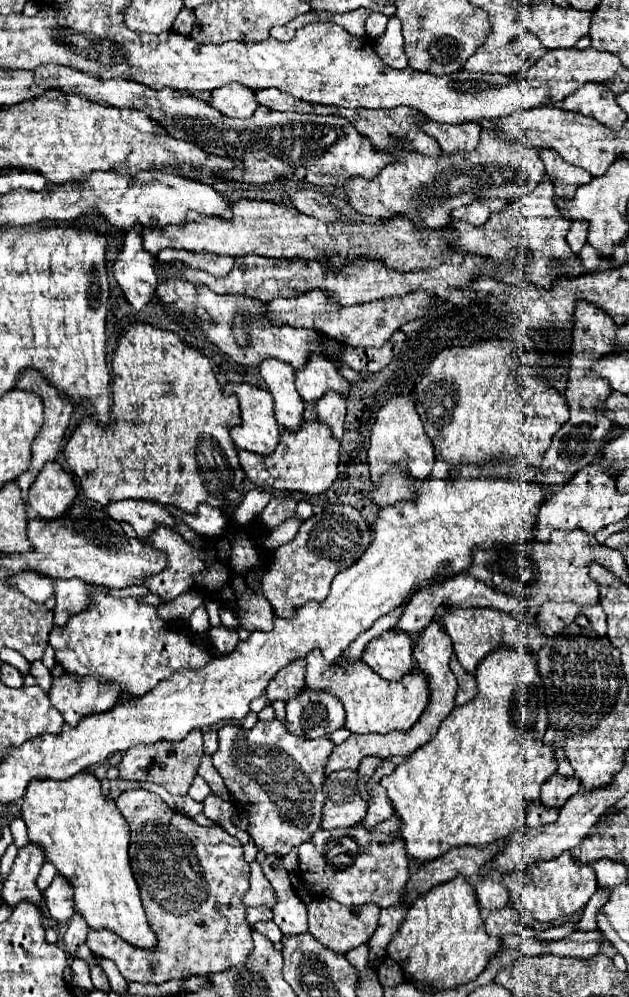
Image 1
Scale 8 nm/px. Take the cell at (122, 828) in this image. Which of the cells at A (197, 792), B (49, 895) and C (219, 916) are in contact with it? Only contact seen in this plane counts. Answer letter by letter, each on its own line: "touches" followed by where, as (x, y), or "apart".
A: apart
B: touches (72, 886)
C: touches (138, 890)

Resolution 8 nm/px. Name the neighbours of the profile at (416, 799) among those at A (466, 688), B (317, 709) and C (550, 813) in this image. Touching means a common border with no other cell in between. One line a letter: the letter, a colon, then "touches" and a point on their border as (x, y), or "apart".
A: touches (476, 693)
B: apart
C: touches (526, 809)

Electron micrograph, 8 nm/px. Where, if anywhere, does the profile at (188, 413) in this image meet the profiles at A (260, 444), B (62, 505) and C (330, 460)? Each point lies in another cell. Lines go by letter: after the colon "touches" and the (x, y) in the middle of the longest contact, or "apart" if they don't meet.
A: touches (239, 415)
B: touches (76, 481)
C: touches (240, 465)

